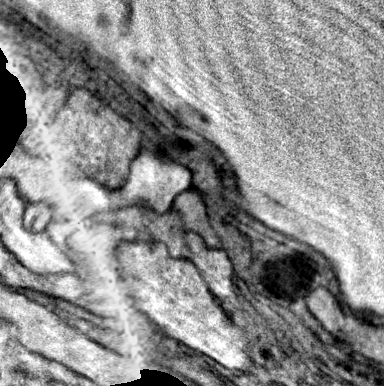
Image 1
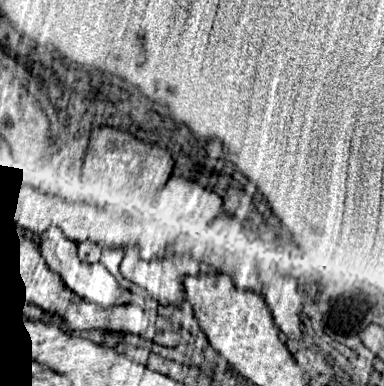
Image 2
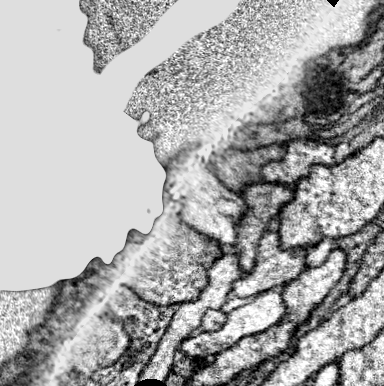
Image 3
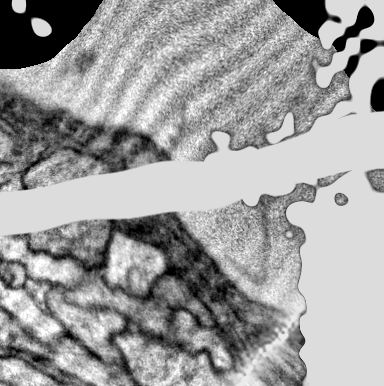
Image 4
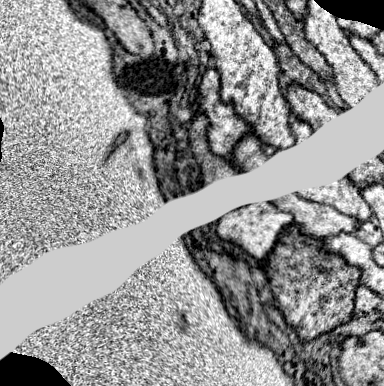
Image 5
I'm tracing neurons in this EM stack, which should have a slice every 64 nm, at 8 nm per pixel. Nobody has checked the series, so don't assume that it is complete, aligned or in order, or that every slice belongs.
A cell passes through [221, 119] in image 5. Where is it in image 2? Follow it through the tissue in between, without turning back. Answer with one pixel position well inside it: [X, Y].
[285, 300]

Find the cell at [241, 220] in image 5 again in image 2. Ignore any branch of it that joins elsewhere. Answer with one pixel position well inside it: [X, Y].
[184, 197]

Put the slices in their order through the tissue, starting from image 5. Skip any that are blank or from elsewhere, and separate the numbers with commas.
5, 4, 3, 1, 2

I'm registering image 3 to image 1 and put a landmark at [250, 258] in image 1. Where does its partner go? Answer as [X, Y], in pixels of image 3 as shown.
[300, 118]

